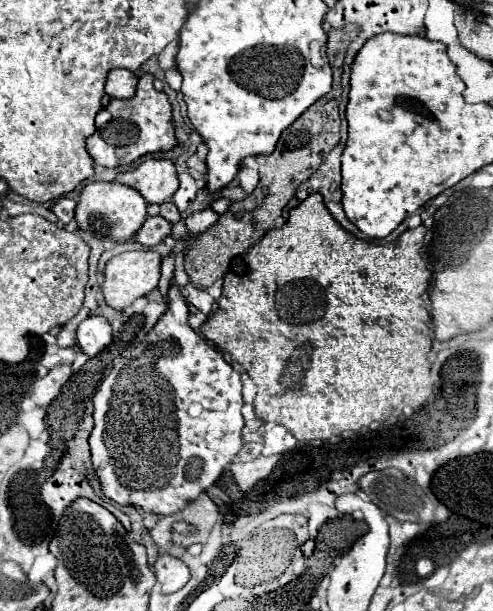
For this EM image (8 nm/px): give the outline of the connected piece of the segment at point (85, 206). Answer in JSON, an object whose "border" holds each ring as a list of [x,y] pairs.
{"border":[[[94,181],[84,185],[80,193],[80,201],[76,205],[76,221],[80,231],[90,233],[96,239],[112,239],[112,241],[128,241],[146,221],[146,199],[132,187],[122,183],[102,183]]]}

